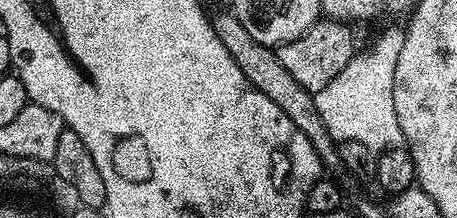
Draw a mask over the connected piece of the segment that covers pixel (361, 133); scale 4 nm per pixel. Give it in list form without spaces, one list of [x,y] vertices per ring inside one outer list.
[[[402,27],[387,29],[371,48],[356,53],[349,64],[315,94],[321,120],[336,142],[356,140],[376,152],[396,149],[404,143],[393,103],[393,79],[405,34]]]

